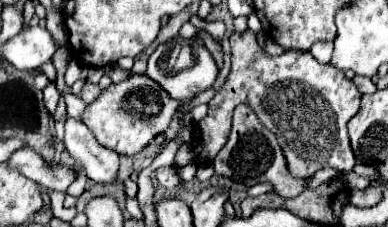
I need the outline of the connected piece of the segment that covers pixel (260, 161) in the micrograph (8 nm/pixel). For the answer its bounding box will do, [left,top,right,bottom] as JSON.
[212,108,308,198]

